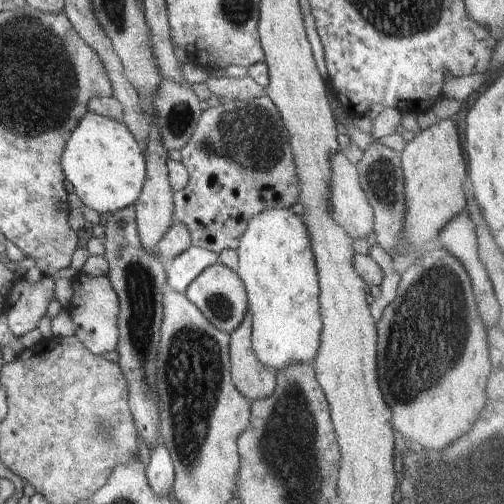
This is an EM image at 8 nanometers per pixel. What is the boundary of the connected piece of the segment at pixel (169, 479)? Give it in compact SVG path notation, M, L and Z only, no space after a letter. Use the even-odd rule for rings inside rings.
M164 444L152 448L145 473L148 486L151 486L158 496L168 496L168 498L173 496L175 474L170 452Z

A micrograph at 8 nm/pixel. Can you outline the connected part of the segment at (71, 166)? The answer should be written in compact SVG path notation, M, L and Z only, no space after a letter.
M88 111L71 132L61 156L69 189L98 214L134 205L146 178L145 156L125 124Z

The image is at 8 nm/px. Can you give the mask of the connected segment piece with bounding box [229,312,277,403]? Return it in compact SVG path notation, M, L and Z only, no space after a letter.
M250 312L246 313L242 324L229 334L229 358L234 386L252 403L254 400L268 398L274 392L277 373L268 366L262 366L254 354L250 316Z

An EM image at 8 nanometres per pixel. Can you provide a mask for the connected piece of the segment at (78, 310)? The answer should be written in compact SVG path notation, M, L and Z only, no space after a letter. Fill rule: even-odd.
M80 272L71 282L74 296L72 296L71 303L66 307L66 310L74 321L74 335L97 358L105 352L116 350L120 338L117 325L120 304L118 295L107 275L93 277Z

